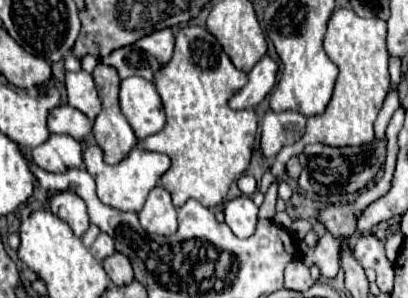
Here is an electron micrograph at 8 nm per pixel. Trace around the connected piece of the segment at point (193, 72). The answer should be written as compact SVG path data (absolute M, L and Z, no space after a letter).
M186 26L176 34L174 54L168 64L154 72L154 86L162 98L166 124L160 132L146 136L140 146L148 152L170 156L172 164L160 178L172 194L174 206L194 198L206 208L224 202L230 184L240 178L252 156L256 138L256 112L232 110L228 100L246 84L246 74L232 66L218 40L202 26Z

